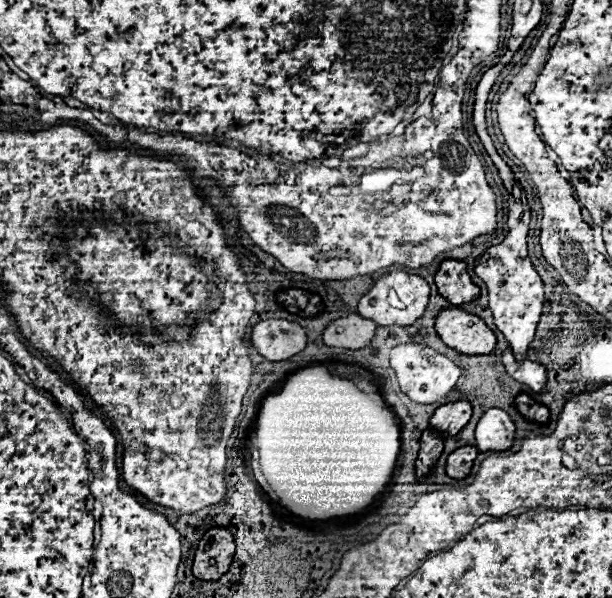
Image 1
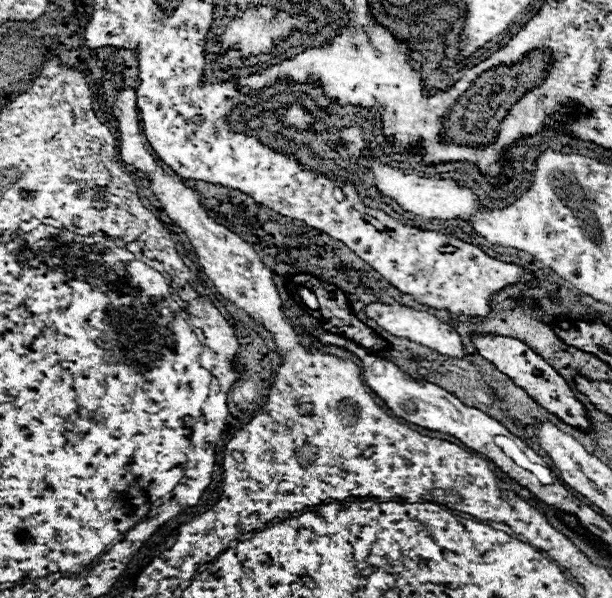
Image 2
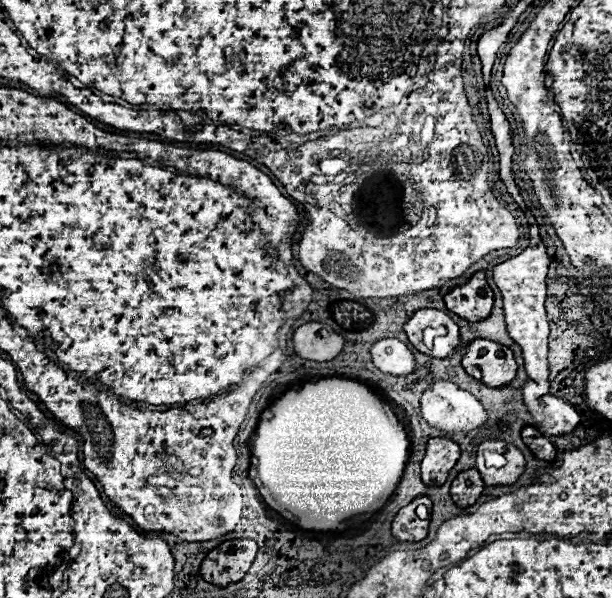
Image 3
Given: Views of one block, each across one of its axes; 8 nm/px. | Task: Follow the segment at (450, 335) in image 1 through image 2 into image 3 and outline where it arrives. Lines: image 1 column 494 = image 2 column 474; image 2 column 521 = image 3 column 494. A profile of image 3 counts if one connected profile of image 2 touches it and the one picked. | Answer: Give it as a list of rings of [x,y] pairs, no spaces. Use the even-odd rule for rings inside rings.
[[[484,338],[470,340],[466,354],[462,356],[462,366],[470,376],[492,388],[500,388],[516,376],[516,360],[512,350]]]

